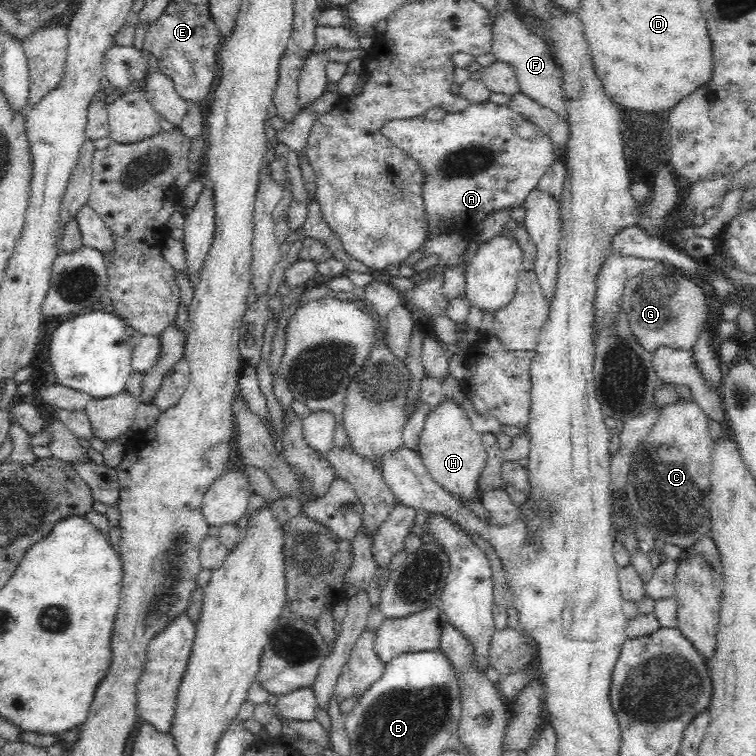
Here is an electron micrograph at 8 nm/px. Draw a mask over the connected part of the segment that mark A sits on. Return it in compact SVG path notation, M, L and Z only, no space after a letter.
M489 100L472 103L460 112L447 112L440 120L431 120L424 115L394 119L388 121L381 131L394 147L404 151L419 166L423 176L421 197L428 239L444 235L444 232L459 233L469 239L475 227L491 212L522 206L557 157L551 138L539 126L516 114L507 105Z

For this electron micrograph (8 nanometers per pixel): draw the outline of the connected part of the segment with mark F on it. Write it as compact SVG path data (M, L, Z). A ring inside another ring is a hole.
M513 8L496 18L493 24L491 53L496 57L496 61L508 63L513 67L520 92L549 108L558 118L568 123L570 97L563 90L565 83L556 54L545 39L528 29Z

